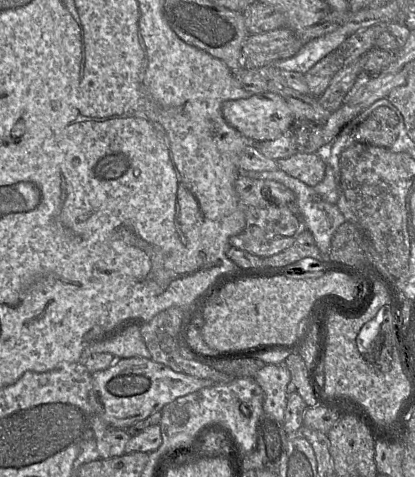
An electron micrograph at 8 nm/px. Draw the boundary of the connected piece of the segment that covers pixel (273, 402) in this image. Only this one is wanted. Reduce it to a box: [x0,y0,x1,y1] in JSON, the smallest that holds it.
[254,364,290,422]

